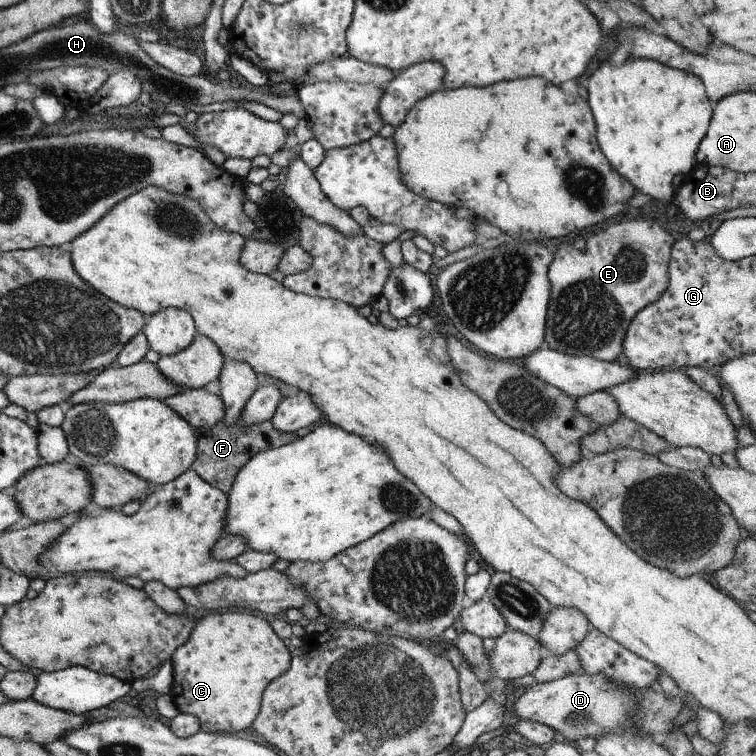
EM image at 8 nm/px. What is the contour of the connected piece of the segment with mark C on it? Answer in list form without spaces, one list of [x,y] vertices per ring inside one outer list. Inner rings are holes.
[[[246,611],[223,614],[216,612],[203,616],[194,624],[188,642],[174,650],[174,655],[170,658],[174,672],[170,696],[179,713],[189,713],[200,720],[204,733],[232,733],[250,728],[258,717],[266,686],[290,668],[288,642],[278,638],[263,616]]]

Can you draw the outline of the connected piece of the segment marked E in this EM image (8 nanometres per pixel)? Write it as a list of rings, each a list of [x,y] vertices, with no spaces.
[[[622,220],[588,238],[584,249],[576,249],[570,241],[554,249],[554,262],[548,268],[551,285],[550,305],[546,316],[544,340],[558,352],[572,356],[590,356],[598,361],[622,359],[622,342],[632,318],[658,301],[668,288],[668,262],[674,238],[651,220]]]

